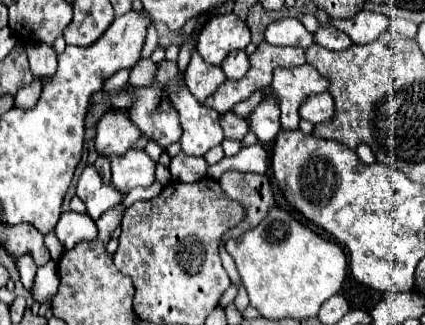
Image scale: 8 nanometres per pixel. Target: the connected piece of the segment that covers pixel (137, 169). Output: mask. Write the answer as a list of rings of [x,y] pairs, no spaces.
[[[131,149],[131,153],[111,161],[113,187],[127,195],[137,187],[151,187],[155,183],[155,163],[141,149]]]

